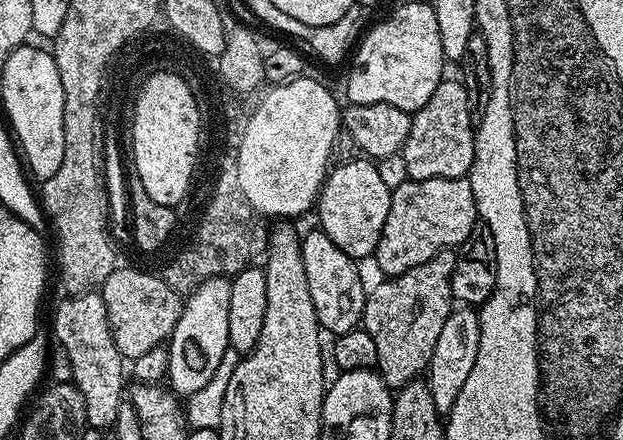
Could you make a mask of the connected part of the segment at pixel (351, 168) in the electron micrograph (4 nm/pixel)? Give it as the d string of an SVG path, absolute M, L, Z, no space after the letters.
M357 157L351 163L342 163L327 174L322 183L316 202L318 211L317 226L348 257L355 261L369 260L378 247L384 229L384 221L388 221L390 193L392 188L384 185L384 177L380 177L377 166L369 158Z

